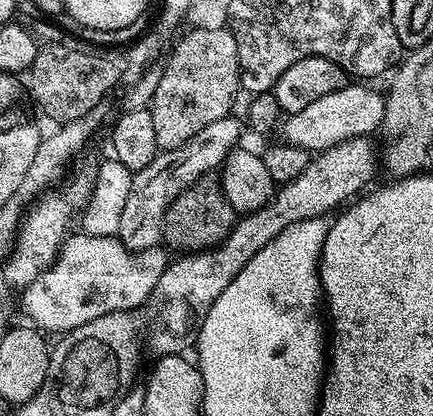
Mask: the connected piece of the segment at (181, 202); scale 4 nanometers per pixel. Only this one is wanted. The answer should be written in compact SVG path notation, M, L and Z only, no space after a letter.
M219 173L203 174L176 197L174 204L170 204L164 217L163 241L173 251L180 250L176 252L210 250L232 231L237 217L236 210L230 208L230 200L226 200L222 192Z

